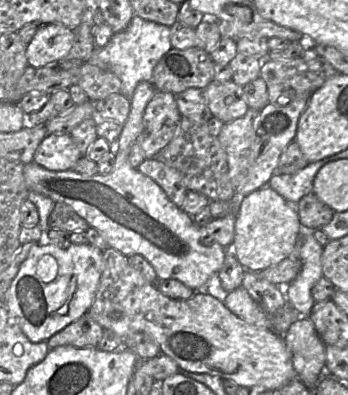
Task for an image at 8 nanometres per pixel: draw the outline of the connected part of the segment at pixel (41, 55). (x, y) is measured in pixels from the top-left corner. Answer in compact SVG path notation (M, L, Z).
M45 24L38 28L27 45L28 65L41 68L67 58L75 40L72 30L61 24Z

